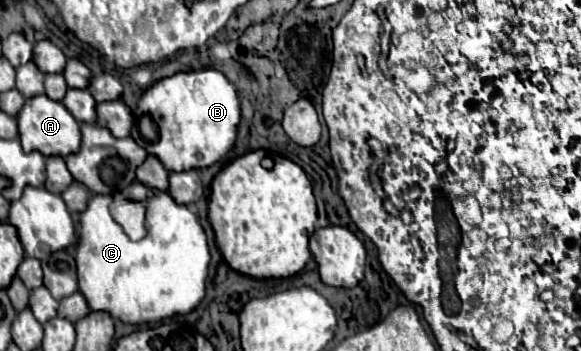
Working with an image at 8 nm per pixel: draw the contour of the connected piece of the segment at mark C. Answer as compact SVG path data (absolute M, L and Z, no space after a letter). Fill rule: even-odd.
M132 183L124 195L146 203L146 237L130 241L124 229L112 219L112 195L94 195L80 213L80 241L76 249L78 285L90 309L106 311L122 323L156 323L172 315L186 315L204 297L210 251L206 233L186 205L178 205L168 191L154 191Z

